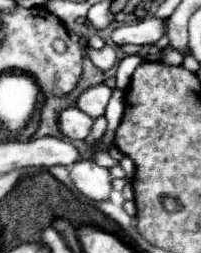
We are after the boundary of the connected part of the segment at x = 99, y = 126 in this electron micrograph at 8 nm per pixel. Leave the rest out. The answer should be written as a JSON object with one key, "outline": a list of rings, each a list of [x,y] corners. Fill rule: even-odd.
{"outline":[[[98,117],[98,119],[94,121],[92,133],[86,137],[86,143],[88,143],[90,147],[94,147],[94,143],[104,135],[104,131],[106,131],[106,117]]]}

